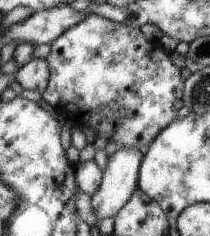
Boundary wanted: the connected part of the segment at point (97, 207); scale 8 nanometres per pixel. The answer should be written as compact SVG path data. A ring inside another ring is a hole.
M123 147L108 156L108 163L102 171L102 182L92 197L94 213L102 220L106 217L115 217L116 213L126 205L130 195L138 188L139 168L144 158L144 151L136 147Z

